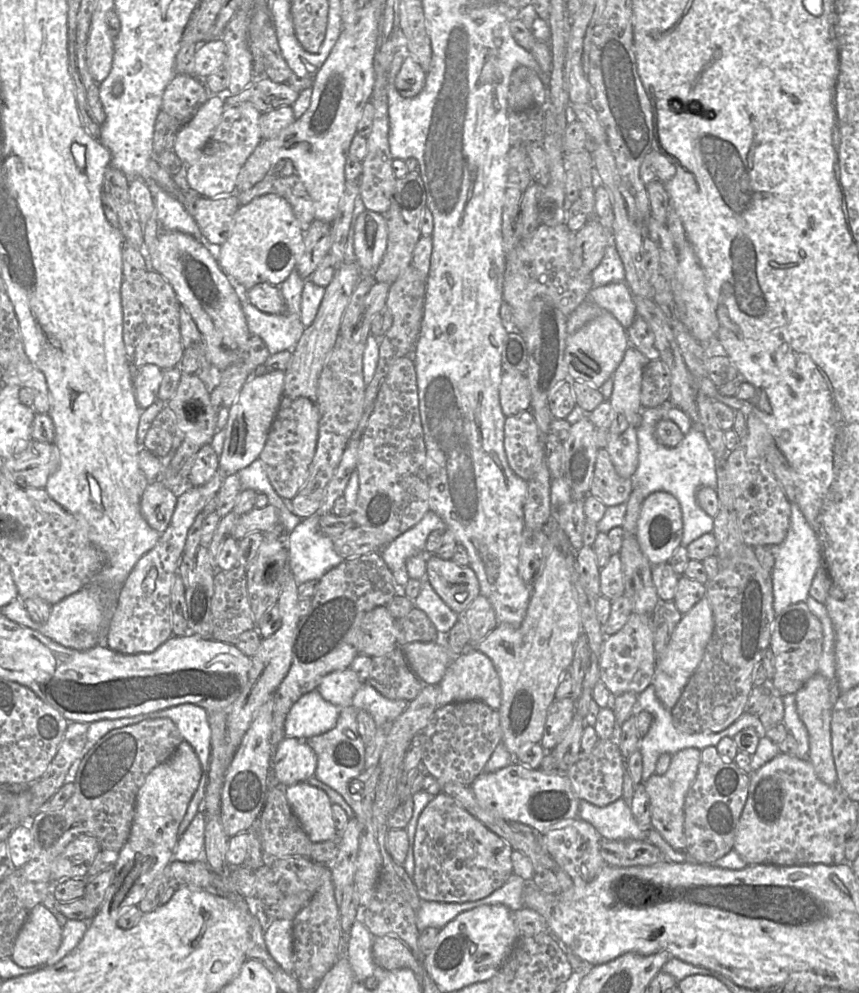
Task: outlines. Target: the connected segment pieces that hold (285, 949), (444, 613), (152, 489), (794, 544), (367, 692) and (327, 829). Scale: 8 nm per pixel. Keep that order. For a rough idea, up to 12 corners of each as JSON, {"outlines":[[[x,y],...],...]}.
{"outlines":[[[268,923],[264,941],[287,973],[294,971],[293,924]],[[427,577],[414,606],[425,612],[440,634],[461,615],[445,604]],[[159,480],[144,490],[140,511],[162,534],[178,496]],[[797,503],[772,548],[773,609],[805,602],[821,548]],[[365,682],[351,706],[377,727],[393,722],[409,702],[388,699]],[[298,782],[287,801],[313,843],[338,838],[332,802]]]}

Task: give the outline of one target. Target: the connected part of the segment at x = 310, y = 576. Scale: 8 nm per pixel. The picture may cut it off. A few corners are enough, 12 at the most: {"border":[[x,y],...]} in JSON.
{"border":[[321,515],[289,533],[288,564],[298,585],[345,560],[320,532]]}

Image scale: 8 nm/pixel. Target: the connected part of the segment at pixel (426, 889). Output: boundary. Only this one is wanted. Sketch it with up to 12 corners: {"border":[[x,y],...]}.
{"border":[[440,792],[421,812],[421,900],[480,900],[511,846]]}

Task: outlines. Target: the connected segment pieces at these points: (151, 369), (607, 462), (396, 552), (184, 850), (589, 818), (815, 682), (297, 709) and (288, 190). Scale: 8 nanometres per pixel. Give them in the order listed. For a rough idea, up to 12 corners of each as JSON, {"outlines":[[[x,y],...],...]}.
{"outlines":[[[154,364],[135,369],[133,386],[144,410],[157,400],[164,371]],[[598,449],[589,494],[609,507],[626,503],[632,479]],[[429,510],[415,526],[386,544],[380,554],[389,570],[426,552],[431,532],[445,522]],[[199,811],[178,839],[173,859],[205,862],[205,815]],[[622,798],[604,807],[579,800],[578,817],[603,839],[647,840]],[[820,673],[795,694],[817,777],[838,787],[829,682]],[[317,690],[286,717],[285,736],[307,739],[333,729],[342,707]],[[269,173],[239,193],[240,205],[277,194],[291,205],[306,232],[315,219],[314,205],[299,176]]]}

